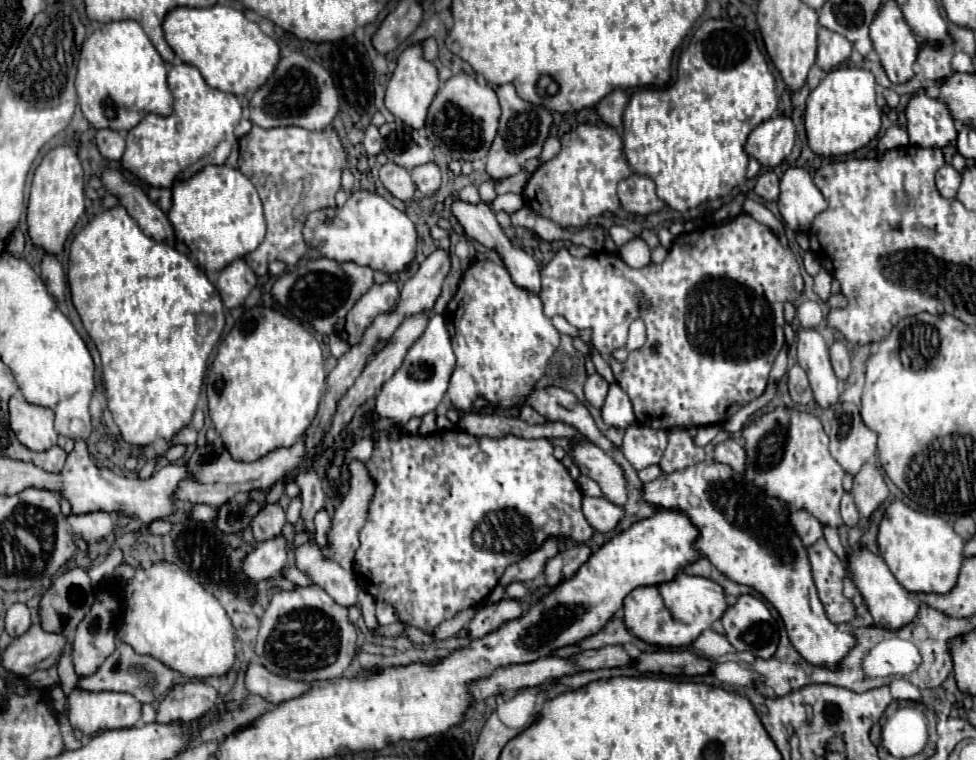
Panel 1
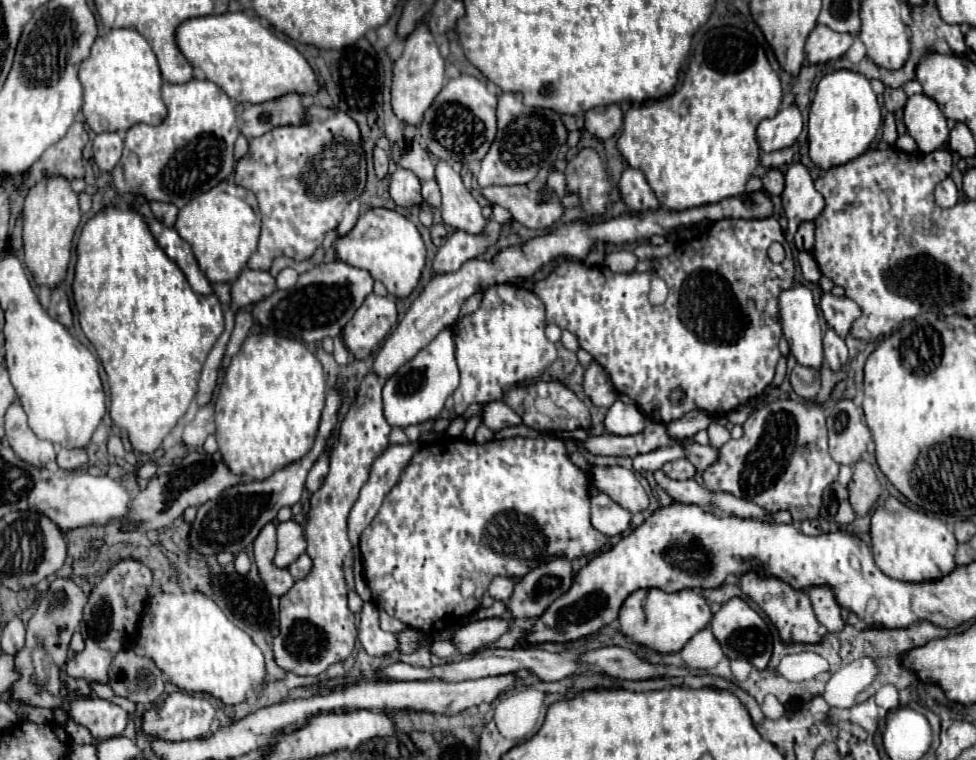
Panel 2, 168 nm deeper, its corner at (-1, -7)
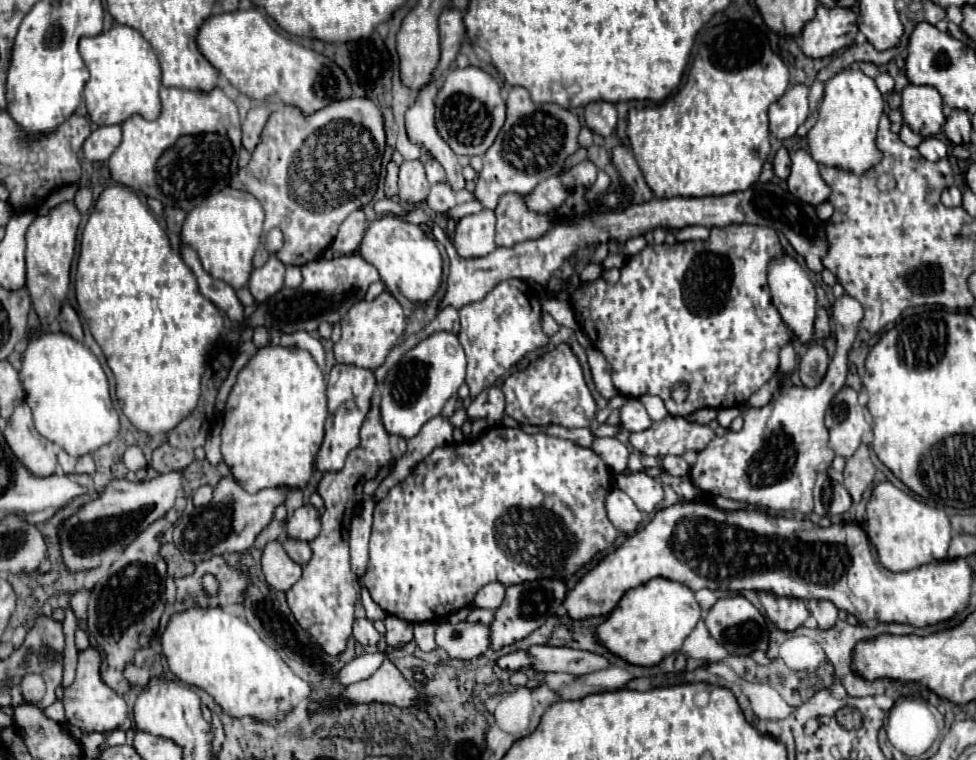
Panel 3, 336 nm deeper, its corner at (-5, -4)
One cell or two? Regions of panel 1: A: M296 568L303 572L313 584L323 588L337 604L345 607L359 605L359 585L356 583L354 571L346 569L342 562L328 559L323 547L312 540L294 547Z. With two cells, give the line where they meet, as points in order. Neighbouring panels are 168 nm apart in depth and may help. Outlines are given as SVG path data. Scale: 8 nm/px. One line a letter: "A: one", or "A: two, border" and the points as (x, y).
A: one

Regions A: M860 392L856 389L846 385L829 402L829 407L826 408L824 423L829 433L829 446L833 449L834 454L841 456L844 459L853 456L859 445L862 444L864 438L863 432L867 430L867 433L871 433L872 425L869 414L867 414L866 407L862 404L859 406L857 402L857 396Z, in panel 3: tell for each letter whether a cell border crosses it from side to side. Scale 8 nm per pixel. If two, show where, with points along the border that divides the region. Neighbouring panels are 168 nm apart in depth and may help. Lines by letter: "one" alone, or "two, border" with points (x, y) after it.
A: one

